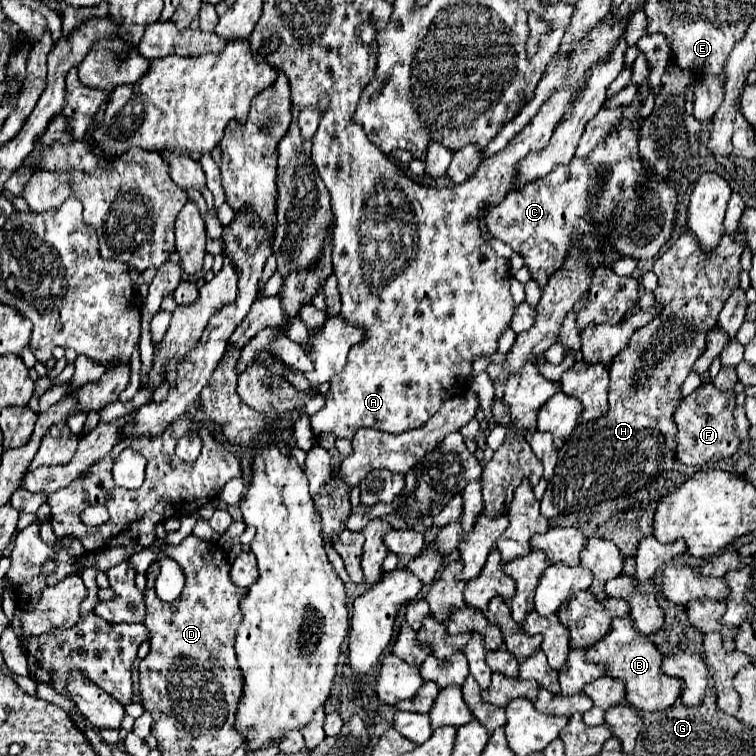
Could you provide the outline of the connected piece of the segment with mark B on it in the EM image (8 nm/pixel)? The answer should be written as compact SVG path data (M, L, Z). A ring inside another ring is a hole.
M614 618L610 632L586 650L586 660L606 666L606 676L618 678L626 686L626 702L640 714L658 712L670 708L682 694L682 684L678 678L668 678L660 672L662 656L648 640L648 636L634 630L630 618Z

